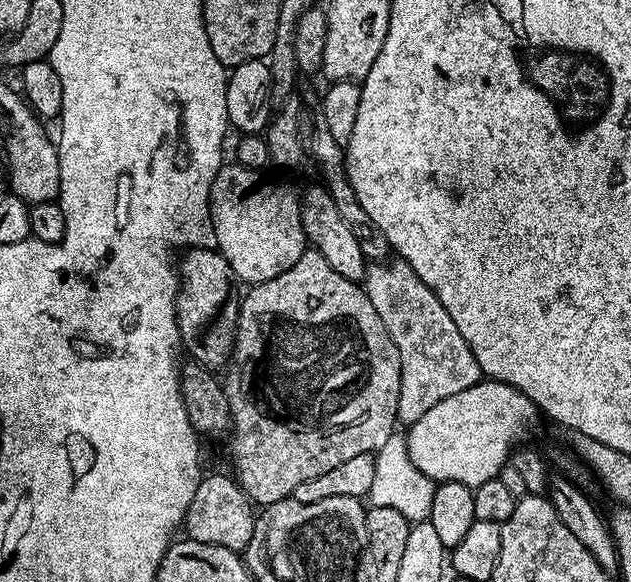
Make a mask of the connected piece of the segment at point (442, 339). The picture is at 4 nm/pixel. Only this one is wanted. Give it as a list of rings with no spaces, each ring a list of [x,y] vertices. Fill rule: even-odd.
[[[398,259],[368,264],[365,288],[369,303],[381,315],[381,323],[385,323],[385,331],[389,331],[389,339],[393,339],[401,359],[401,395],[397,399],[400,426],[417,423],[441,399],[473,387],[483,377],[469,343],[465,343],[465,335],[457,331],[457,323],[441,307],[441,299],[417,279],[413,267]]]

